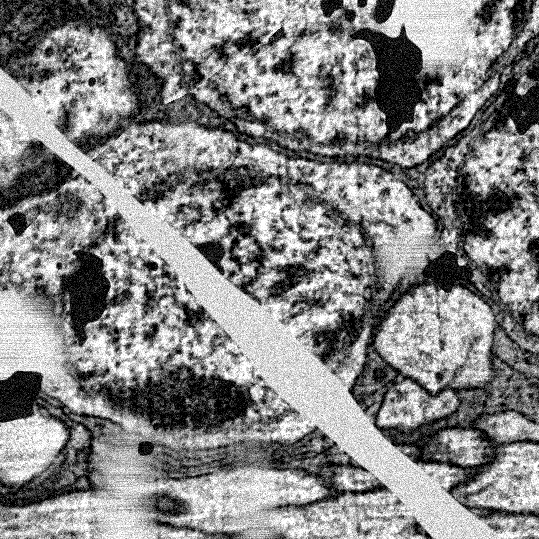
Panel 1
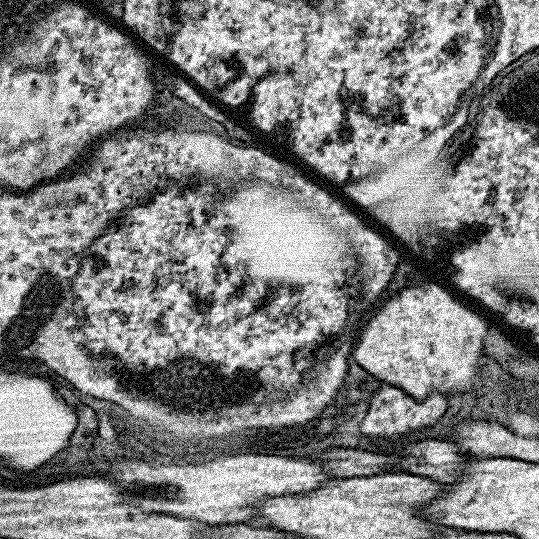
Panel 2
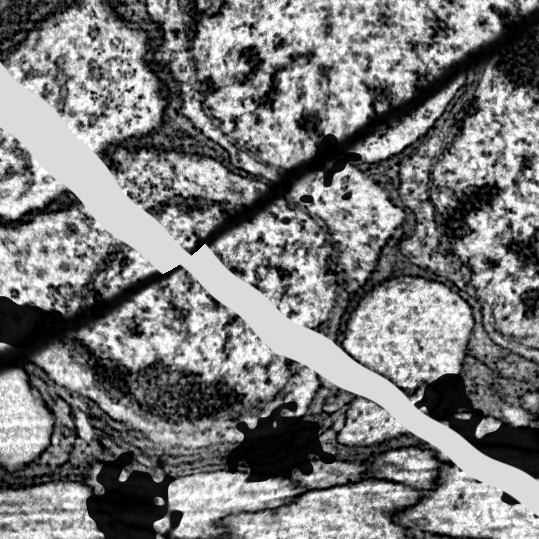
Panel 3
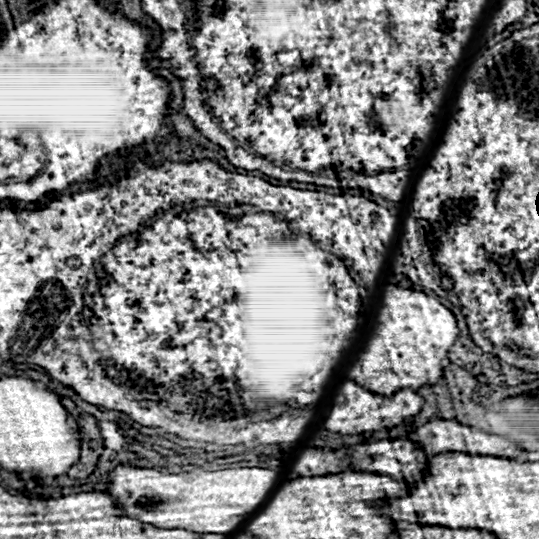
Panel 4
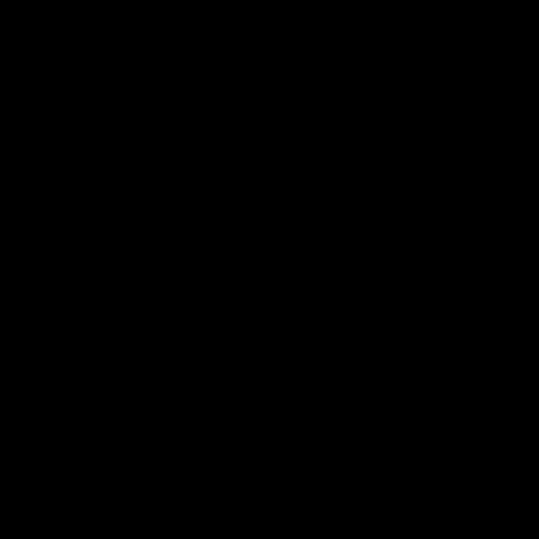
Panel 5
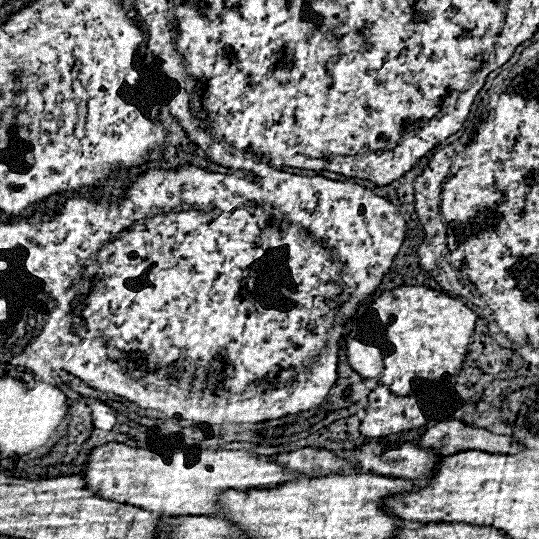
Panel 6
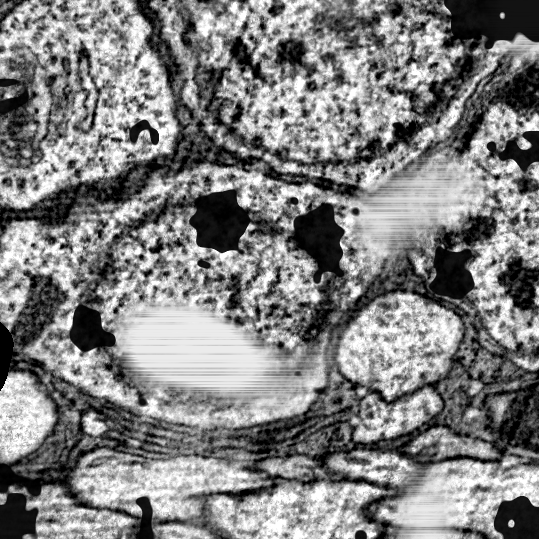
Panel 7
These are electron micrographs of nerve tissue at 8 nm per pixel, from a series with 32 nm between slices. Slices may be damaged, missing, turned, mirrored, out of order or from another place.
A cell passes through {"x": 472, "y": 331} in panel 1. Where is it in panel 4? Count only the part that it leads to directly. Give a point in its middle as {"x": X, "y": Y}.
{"x": 383, "y": 337}

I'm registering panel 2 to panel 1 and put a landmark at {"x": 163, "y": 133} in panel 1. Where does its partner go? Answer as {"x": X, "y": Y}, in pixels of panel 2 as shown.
{"x": 154, "y": 137}

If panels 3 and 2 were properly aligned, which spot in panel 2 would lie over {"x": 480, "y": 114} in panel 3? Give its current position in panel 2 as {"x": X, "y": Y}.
{"x": 477, "y": 151}

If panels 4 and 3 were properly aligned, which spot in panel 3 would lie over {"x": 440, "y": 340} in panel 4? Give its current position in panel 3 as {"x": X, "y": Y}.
{"x": 456, "y": 332}

